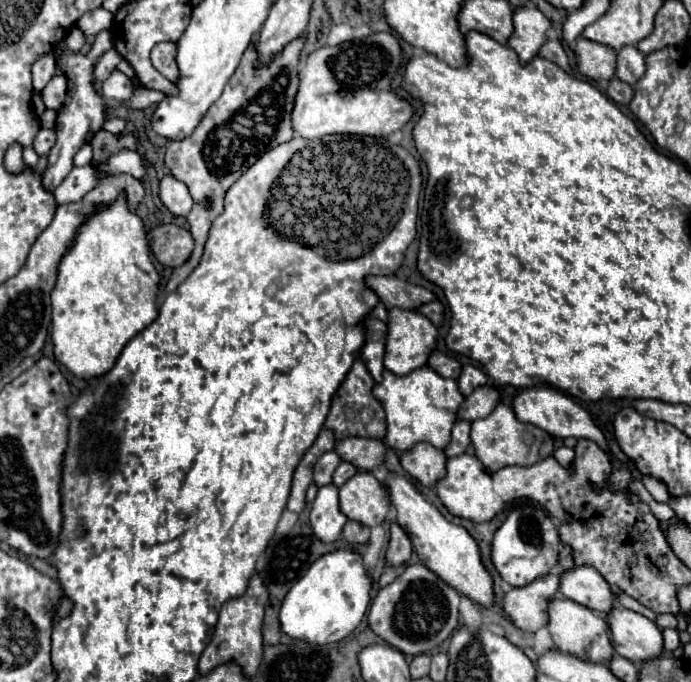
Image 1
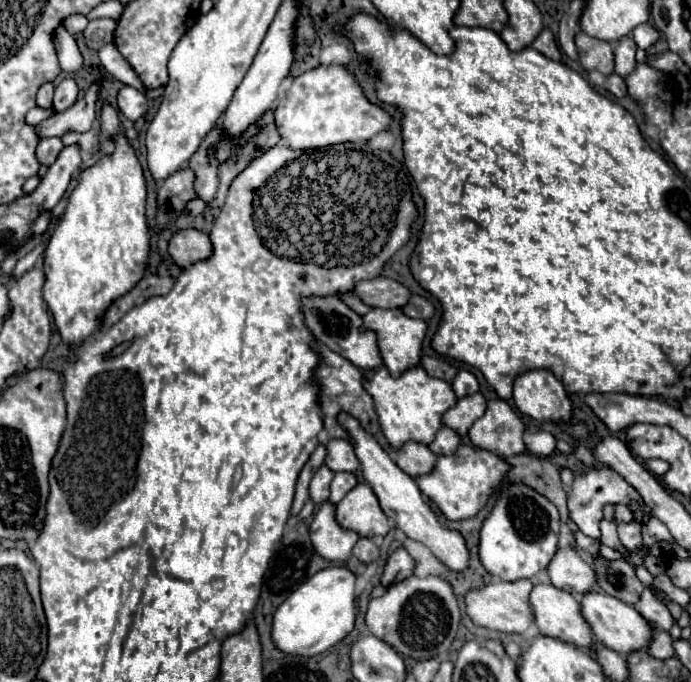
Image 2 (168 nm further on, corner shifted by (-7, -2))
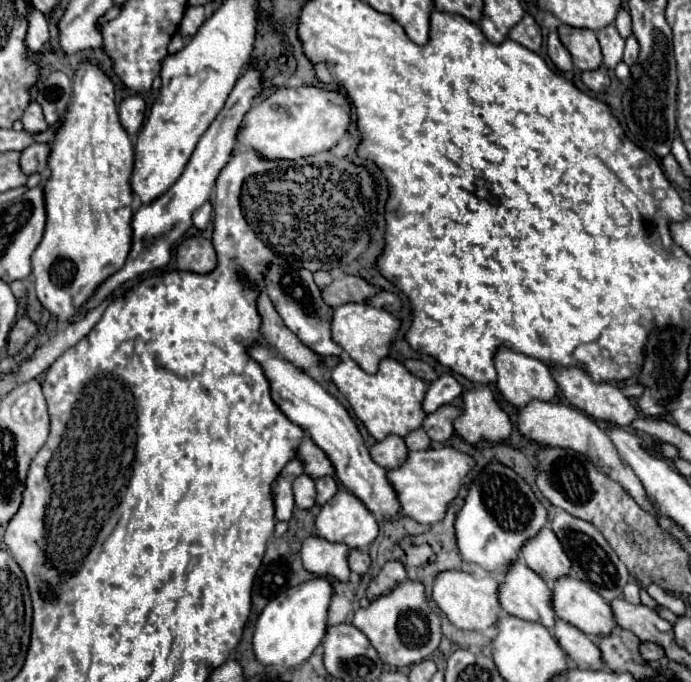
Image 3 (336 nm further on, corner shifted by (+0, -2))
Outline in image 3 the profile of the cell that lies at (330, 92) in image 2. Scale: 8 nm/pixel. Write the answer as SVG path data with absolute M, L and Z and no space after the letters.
M300 85L294 89L276 89L276 93L256 103L244 117L242 129L238 133L238 143L254 147L266 159L300 159L332 149L348 133L348 125L350 125L350 103L344 95L314 85Z

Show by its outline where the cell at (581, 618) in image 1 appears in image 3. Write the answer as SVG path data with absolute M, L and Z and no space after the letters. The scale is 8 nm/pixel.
M522 557L508 569L500 585L500 605L506 613L548 629L556 623L556 613L552 613L552 589L540 575L524 565Z

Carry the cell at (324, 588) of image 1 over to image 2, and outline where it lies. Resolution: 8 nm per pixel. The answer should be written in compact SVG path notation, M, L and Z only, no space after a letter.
M327 567L295 589L275 611L271 639L287 655L313 657L337 645L355 625L355 575L345 567Z

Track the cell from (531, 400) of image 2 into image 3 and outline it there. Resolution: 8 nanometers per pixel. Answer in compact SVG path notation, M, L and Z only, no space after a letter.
M500 347L496 351L494 365L498 371L496 385L500 393L518 409L524 409L524 405L534 399L552 401L558 391L558 385L556 381L552 381L548 365L534 357Z

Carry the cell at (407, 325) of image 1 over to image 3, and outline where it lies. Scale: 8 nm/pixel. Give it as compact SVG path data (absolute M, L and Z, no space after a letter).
M348 303L334 309L332 339L366 371L376 373L380 361L390 355L392 343L400 331L400 319L384 309L376 309L368 303Z

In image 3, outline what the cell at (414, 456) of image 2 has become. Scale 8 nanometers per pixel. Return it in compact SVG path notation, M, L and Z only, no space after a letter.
M390 435L390 437L386 437L384 441L376 443L376 445L370 449L370 455L372 455L372 459L374 459L380 467L392 471L392 469L398 469L398 467L408 459L408 447L404 445L404 439L402 439L402 437Z

